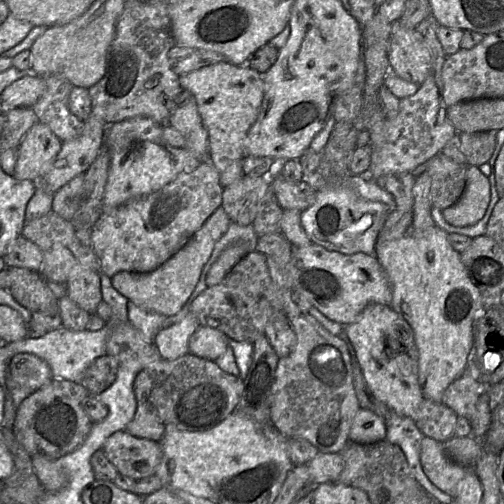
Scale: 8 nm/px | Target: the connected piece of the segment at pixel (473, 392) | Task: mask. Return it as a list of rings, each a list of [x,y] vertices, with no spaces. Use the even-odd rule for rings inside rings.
[[[465,370],[447,387],[442,403],[453,410],[457,416],[463,416],[471,422],[476,402],[483,392],[485,391],[482,383],[476,380],[469,370]]]

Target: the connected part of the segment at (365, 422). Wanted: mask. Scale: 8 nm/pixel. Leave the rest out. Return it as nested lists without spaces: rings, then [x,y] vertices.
[[[360,407],[350,427],[349,441],[371,444],[386,439],[386,434],[386,420],[373,411]]]

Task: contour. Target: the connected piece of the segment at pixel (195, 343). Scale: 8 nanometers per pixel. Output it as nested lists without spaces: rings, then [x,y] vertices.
[[[200,325],[189,340],[189,351],[192,354],[213,362],[225,353],[227,346],[228,336],[206,325]]]

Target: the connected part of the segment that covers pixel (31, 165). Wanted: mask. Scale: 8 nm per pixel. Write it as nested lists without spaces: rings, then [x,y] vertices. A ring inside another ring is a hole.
[[[37,121],[17,147],[13,176],[18,180],[41,182],[61,150],[62,143],[47,125]]]

